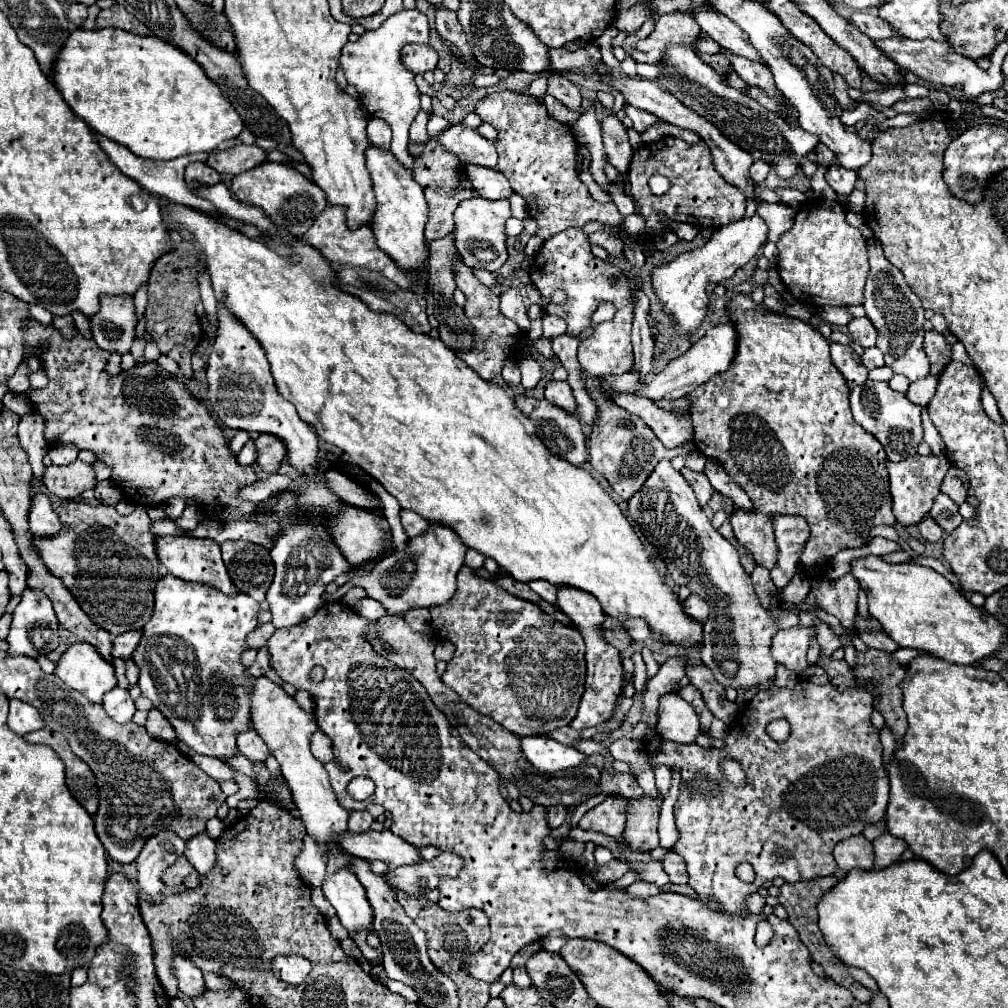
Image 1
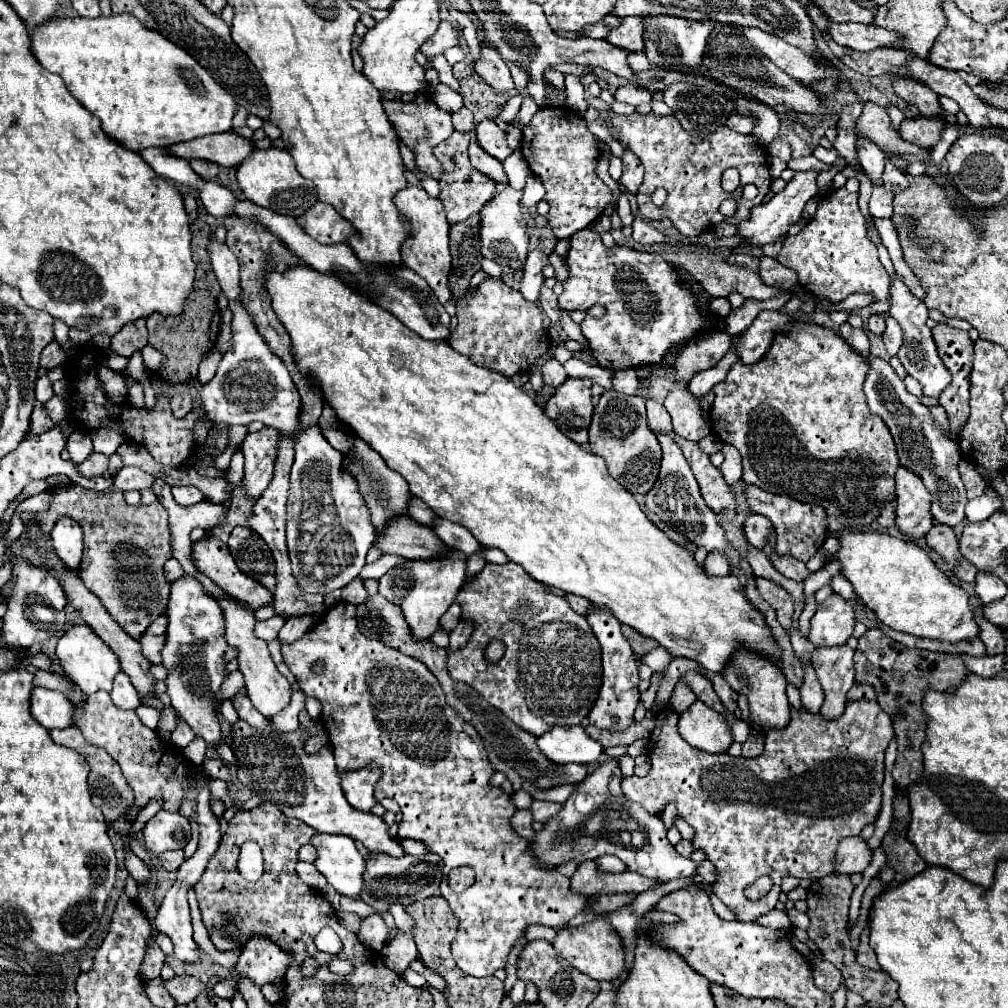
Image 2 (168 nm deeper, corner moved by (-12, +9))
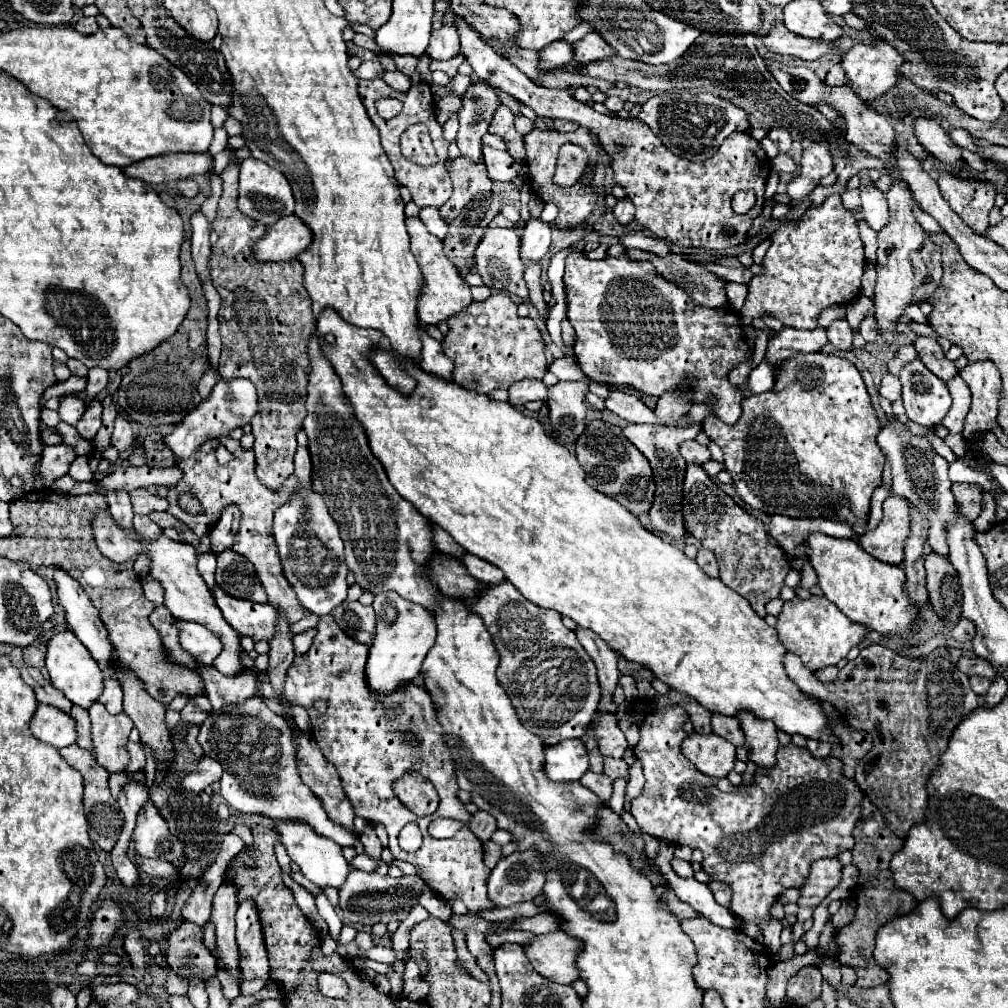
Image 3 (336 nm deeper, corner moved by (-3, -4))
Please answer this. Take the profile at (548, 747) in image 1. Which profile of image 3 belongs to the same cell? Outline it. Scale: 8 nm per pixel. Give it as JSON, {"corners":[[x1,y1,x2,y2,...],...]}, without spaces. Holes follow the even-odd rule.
{"corners":[[567,739,563,743,545,747,543,773,553,781,577,781,589,769,585,743,581,739]]}

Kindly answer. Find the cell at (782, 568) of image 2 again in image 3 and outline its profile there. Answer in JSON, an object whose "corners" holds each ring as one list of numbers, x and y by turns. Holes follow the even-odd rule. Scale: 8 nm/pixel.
{"corners":[[689,463,685,471,683,519,687,523,689,535,697,537,703,547,719,553,719,579,749,599,753,609,765,617,765,605,767,601,779,597,785,585,783,581,789,573,789,565,785,563,783,551,769,543,763,523,739,507,727,493,723,493,719,485,701,469,701,465,695,463]]}

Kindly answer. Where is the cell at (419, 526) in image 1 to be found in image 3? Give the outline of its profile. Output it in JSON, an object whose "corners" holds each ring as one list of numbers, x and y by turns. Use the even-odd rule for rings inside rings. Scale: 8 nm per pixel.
{"corners":[[463,553,459,557,459,561,467,567,469,575,475,577,483,585,495,585,495,583,501,583,505,579,505,575,503,575,503,571,499,567,495,567,495,565,483,561,483,559,479,559,479,557,471,555,471,553]]}

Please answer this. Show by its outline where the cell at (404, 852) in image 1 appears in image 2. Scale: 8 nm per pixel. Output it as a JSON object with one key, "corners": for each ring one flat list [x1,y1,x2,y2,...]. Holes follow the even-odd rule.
{"corners":[[238,720,230,726,228,736,232,738,230,748,236,756,238,782,256,792,262,800,276,804,286,816,298,818,318,832,350,836,362,842,370,852,386,852,398,858,404,855,398,838,390,838,388,826,382,818,370,812,360,812,346,802,332,748,324,746,316,754,304,754,304,738,310,738,306,728,300,726,294,732,278,732,272,722,268,722,264,730,258,730,244,720]]}

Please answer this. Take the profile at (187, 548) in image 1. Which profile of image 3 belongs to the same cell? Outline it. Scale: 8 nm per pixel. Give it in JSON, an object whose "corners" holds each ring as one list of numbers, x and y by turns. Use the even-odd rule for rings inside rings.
{"corners":[[217,585,213,589,213,599,221,607,225,621,241,635,255,637,253,641,267,641,271,637,271,631,275,631,277,609,269,603,251,603,247,599,235,599,223,593,223,589,219,589]]}

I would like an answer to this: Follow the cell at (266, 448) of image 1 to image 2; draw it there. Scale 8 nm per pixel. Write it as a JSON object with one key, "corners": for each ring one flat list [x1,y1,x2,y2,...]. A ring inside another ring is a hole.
{"corners":[[264,426,258,432,246,434,242,442,244,454,244,478,242,478,242,494,246,498,260,498,268,482,272,480,274,460,276,460,276,442,278,432]]}

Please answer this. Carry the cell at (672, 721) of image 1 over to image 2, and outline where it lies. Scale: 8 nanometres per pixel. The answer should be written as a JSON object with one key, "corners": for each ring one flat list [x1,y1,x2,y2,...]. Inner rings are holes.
{"corners":[[700,700,680,714,678,730,692,748,706,750,710,754,726,752,734,742,730,726,726,724,726,716,708,708]]}

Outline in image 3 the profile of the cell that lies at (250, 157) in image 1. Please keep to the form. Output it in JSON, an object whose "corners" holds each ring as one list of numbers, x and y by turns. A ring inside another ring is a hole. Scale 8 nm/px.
{"corners":[[175,153,143,159,125,167,125,175,137,177,145,183,165,183,195,175,207,175,213,169,213,157,209,153]]}

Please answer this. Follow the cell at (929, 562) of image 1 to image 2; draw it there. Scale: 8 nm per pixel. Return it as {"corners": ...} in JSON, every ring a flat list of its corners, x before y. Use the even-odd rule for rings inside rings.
{"corners":[[982,605,976,608,976,622,981,628,980,638,986,644,986,654,988,656,1002,654,1004,652,1004,632,999,626,990,624,984,618,982,610]]}

